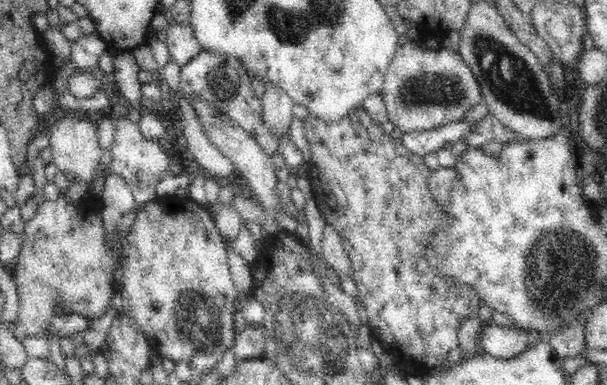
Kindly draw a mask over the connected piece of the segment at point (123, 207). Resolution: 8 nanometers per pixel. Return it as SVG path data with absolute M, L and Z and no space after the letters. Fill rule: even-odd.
M109 173L103 191L103 224L106 233L113 233L121 218L134 209L135 200L125 178L118 173Z

